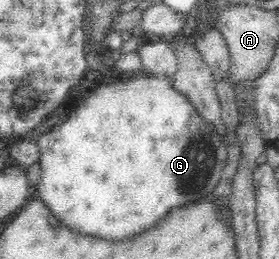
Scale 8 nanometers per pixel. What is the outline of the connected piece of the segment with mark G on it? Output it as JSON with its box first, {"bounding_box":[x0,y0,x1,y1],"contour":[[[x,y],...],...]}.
{"bounding_box":[34,73,227,241],"contour":[[[143,73],[142,77],[95,84],[66,122],[49,127],[36,142],[42,171],[34,197],[42,201],[54,221],[72,232],[122,241],[156,227],[174,208],[204,201],[220,181],[227,165],[225,143],[196,114],[194,106],[172,86],[172,78]]]}

